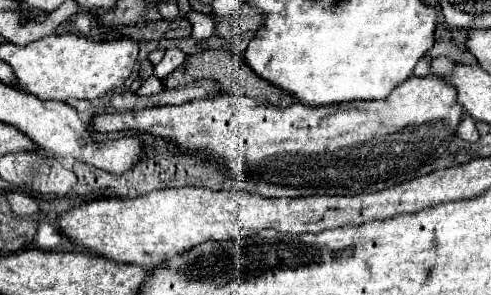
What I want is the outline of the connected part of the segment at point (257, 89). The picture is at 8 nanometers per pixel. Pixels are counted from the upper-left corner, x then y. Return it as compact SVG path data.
M221 49L219 51L203 51L203 53L197 53L197 55L187 57L185 63L179 69L175 69L171 75L167 75L163 79L163 87L165 89L179 89L179 87L185 87L185 85L195 83L195 81L201 81L201 79L211 79L225 93L253 97L255 101L261 101L261 103L267 103L267 105L273 105L273 107L287 107L287 105L295 103L295 99L289 93L283 93L281 89L277 89L271 83L267 83L261 77L257 77L247 67L247 63L243 59L239 59L231 51L221 51Z

